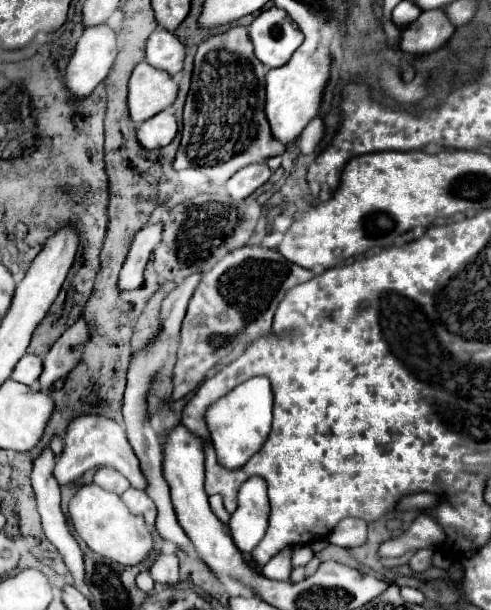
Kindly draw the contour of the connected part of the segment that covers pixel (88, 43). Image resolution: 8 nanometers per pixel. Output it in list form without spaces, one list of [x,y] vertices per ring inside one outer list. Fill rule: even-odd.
[[[106,23],[86,27],[66,67],[66,87],[76,97],[88,97],[108,75],[118,55],[116,31]]]

